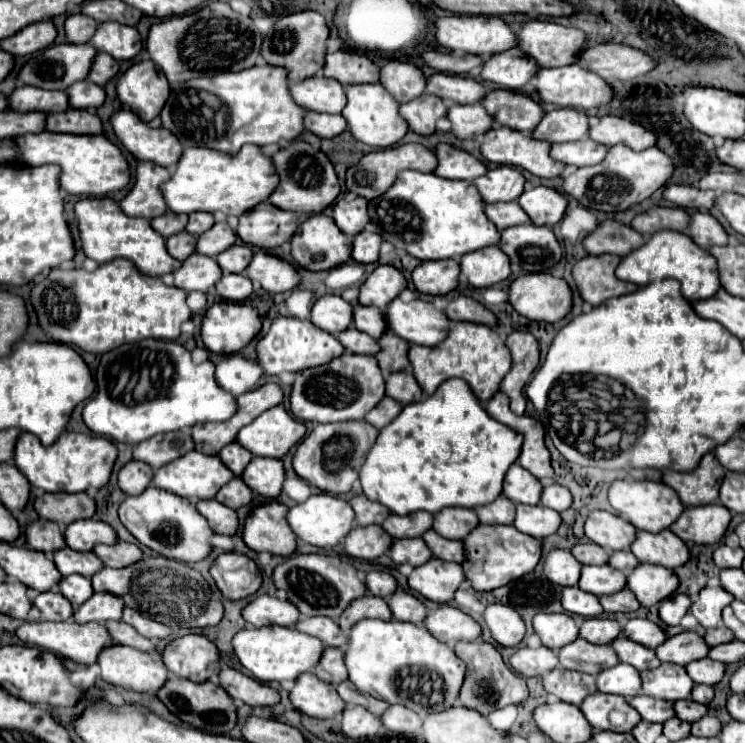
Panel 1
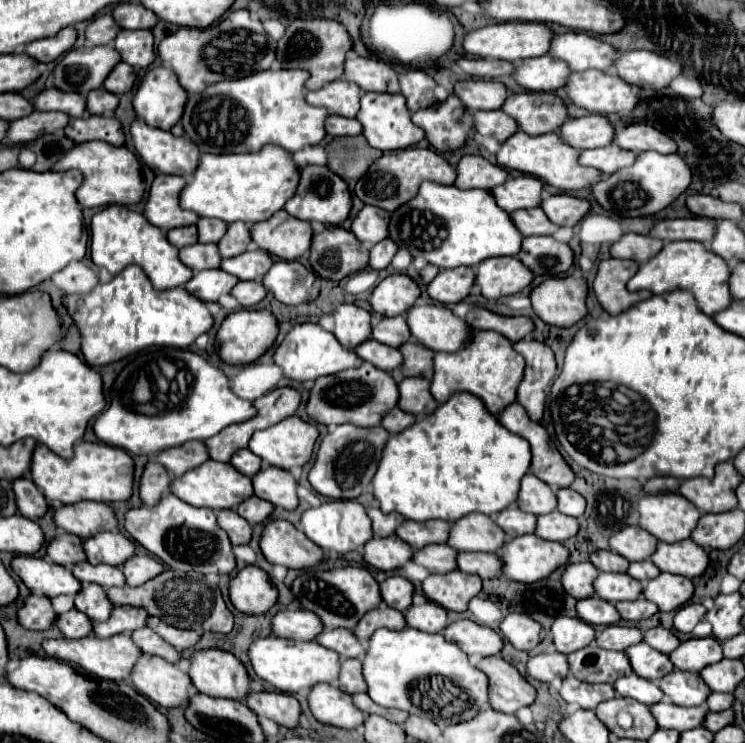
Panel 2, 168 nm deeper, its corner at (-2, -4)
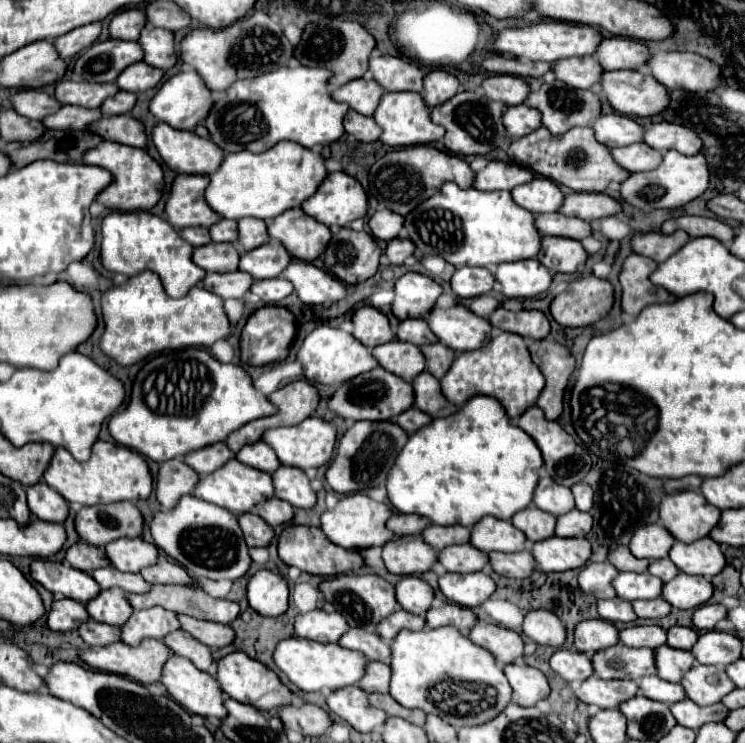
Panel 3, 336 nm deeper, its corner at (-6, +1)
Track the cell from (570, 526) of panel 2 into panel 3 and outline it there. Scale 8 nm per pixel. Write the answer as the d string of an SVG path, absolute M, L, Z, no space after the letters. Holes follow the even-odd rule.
M572 509L556 519L556 535L560 537L584 537L592 529L592 515Z

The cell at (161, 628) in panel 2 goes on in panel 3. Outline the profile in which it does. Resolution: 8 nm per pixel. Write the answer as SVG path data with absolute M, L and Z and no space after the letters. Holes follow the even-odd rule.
M178 615L178 621L180 621L180 629L188 631L194 639L202 641L208 647L224 647L234 639L234 631L230 629L230 625L208 623L208 621L192 619L188 615Z

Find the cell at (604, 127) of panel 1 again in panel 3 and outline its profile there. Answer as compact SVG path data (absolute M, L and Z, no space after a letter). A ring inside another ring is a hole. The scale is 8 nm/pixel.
M668 121L654 123L644 133L644 143L658 151L676 149L684 155L696 155L700 151L700 139L696 137L696 133L692 133L692 129Z

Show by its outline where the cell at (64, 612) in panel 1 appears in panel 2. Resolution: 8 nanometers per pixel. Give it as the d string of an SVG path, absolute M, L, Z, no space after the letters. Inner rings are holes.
M70 610L66 614L60 614L56 620L56 626L62 630L62 634L66 638L86 638L92 632L92 622L86 614L82 614L80 610Z

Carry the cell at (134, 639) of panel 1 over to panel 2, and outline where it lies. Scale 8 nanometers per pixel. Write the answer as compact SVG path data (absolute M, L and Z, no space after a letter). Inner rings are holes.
M140 628L136 632L132 632L134 642L140 646L140 650L144 654L152 654L152 656L162 656L168 662L176 664L182 658L182 652L178 652L172 644L164 642L164 638L160 638L156 632L152 632L150 628Z

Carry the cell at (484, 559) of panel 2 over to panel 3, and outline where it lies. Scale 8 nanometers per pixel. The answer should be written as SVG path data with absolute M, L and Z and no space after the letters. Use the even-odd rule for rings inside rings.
M530 549L518 553L488 553L488 565L494 573L508 579L526 579L534 571L534 561Z

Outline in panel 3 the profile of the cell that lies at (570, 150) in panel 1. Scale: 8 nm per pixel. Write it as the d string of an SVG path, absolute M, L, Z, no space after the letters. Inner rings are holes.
M644 143L614 147L614 149L610 149L610 155L616 161L616 165L620 165L622 169L628 169L630 173L654 169L660 163L660 157L662 157L660 151L656 151L656 149L652 149Z

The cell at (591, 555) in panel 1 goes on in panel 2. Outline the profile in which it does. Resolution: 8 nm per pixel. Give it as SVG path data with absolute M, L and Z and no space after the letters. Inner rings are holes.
M598 550L596 554L590 556L590 562L600 572L626 572L628 566L630 566L630 562L624 556L616 554L612 550Z

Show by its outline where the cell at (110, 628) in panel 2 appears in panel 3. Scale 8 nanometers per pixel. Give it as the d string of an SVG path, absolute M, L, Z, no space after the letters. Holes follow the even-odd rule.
M150 607L150 609L140 609L134 611L120 627L120 639L128 645L138 645L144 637L154 637L162 639L166 633L172 629L178 629L178 619L176 613L166 611L162 607Z

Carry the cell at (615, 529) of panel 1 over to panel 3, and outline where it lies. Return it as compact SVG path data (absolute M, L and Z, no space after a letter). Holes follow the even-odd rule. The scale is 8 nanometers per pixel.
M658 523L640 527L632 539L630 539L630 553L634 557L646 557L646 559L662 559L668 555L670 547L674 545L674 537Z

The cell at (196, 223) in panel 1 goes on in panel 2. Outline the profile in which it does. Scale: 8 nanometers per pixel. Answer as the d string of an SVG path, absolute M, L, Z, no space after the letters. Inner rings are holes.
M200 218L196 226L198 226L198 242L202 242L202 244L220 242L220 238L228 230L228 224L218 218Z

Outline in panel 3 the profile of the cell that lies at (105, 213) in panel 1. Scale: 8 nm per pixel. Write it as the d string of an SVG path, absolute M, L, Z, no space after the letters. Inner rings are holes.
M110 211L102 221L102 265L112 273L124 273L128 277L150 269L160 275L164 291L170 297L184 297L206 275L204 269L192 263L192 249L166 219L148 211Z

